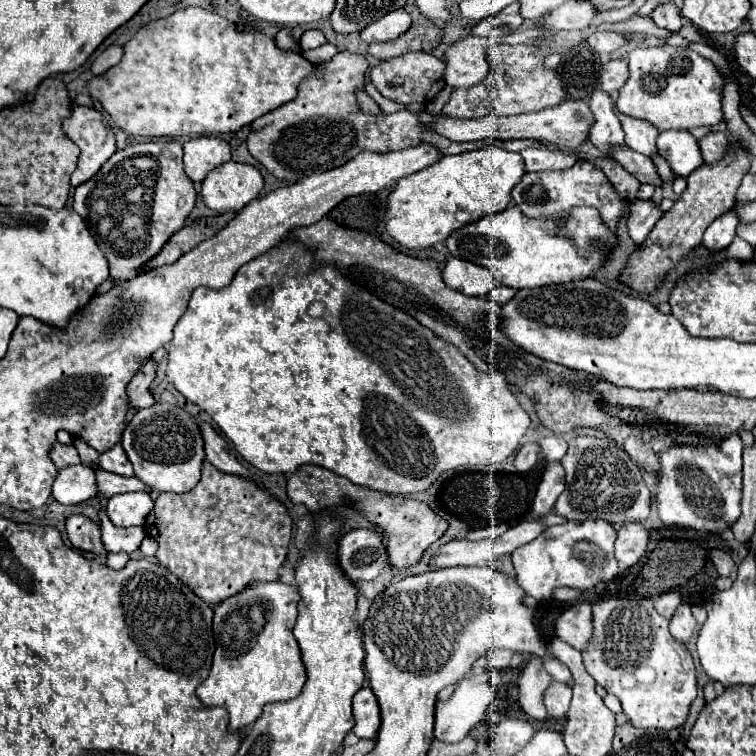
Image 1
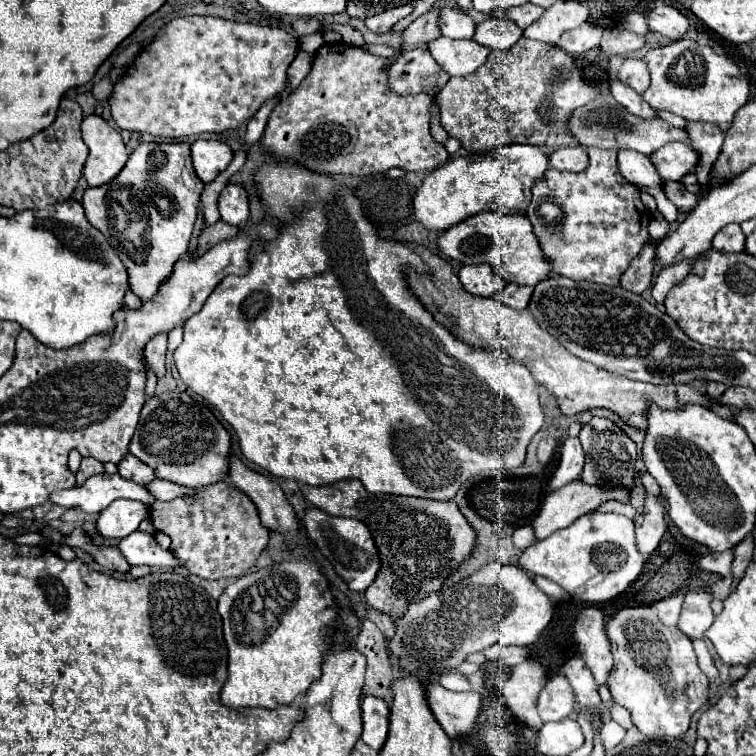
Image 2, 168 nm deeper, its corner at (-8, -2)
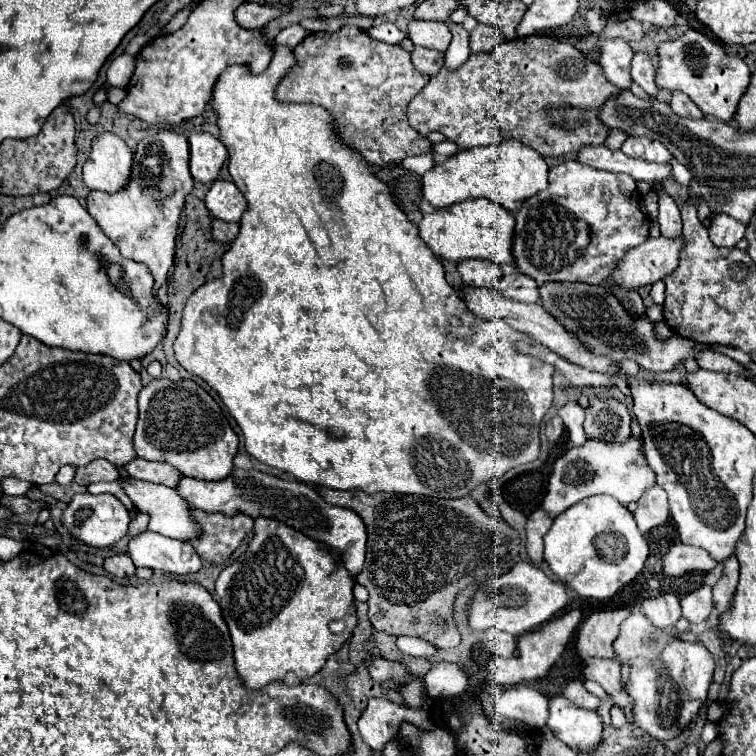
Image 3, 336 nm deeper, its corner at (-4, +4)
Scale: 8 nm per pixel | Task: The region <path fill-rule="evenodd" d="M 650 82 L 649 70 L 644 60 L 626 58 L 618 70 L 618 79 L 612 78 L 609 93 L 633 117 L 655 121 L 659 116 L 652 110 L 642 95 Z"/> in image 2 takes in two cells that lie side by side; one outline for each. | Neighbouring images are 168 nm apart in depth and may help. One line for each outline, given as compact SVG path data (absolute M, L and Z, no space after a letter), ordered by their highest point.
M626 58L618 70L618 81L633 88L636 93L643 94L650 82L646 62L636 58Z
M612 78L609 93L629 114L633 114L633 117L644 121L655 121L659 118L656 111L643 100L642 95L636 93L630 86L621 84L616 78Z

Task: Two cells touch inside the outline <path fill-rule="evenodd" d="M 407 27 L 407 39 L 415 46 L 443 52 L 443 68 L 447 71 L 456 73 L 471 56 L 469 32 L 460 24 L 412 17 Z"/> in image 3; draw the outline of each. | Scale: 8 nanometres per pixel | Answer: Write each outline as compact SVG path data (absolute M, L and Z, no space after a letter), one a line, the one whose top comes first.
M412 17L407 27L407 39L410 39L415 46L424 46L444 53L452 41L452 31L448 22Z
M448 22L452 31L452 41L444 51L443 68L452 73L459 71L471 56L469 50L469 32L462 25Z

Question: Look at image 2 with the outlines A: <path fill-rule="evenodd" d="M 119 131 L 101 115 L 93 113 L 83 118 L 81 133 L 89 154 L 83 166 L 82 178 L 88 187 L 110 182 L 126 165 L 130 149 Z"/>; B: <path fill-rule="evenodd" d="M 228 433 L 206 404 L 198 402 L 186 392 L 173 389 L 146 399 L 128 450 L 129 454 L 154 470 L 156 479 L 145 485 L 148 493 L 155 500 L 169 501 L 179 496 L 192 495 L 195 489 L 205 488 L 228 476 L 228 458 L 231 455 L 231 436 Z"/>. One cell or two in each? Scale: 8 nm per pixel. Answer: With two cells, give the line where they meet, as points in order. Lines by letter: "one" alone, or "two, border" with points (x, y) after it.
A: one
B: two, border (156, 479), (166, 479), (194, 489)

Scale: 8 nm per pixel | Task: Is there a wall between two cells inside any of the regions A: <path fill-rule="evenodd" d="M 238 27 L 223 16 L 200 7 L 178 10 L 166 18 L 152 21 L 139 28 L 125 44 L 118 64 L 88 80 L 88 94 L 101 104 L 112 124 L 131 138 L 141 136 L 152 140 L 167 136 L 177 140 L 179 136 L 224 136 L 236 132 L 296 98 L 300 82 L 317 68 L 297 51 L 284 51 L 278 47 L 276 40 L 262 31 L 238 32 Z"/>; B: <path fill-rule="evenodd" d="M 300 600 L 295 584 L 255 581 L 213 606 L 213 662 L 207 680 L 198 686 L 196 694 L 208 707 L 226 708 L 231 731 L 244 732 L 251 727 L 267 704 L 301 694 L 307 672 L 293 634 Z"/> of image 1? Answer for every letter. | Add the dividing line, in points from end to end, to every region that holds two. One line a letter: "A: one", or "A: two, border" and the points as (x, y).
A: one
B: one

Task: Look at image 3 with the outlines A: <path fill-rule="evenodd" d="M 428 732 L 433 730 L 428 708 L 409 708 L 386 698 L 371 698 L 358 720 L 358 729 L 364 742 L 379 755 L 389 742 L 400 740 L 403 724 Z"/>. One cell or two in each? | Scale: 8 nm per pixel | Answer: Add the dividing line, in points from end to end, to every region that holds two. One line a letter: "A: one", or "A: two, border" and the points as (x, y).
A: one

